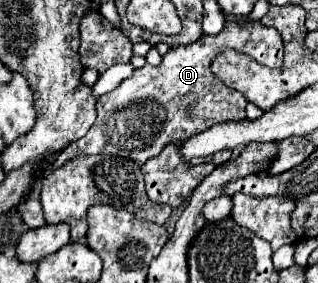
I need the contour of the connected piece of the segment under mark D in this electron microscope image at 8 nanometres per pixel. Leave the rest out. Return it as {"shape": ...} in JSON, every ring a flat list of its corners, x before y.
{"shape":[[254,21,254,23,226,23,226,27,218,35,202,35,192,45,180,45,180,47,170,49,162,57,162,63,158,67,150,67,146,63,144,67,136,69,132,77,122,81,114,91,98,97,96,123,90,127,90,131,82,139,70,143,64,151,60,151,50,169,60,167,60,165,64,165,66,161,70,161,74,157,96,155,96,153,130,157,130,159,134,159,136,163,142,165,148,159,156,157,164,149,164,145,170,143,170,141,186,141,186,139,190,139,190,135,198,135,198,133,210,129,214,123,226,123,226,121,244,119,246,117,244,107,248,103,244,99,244,95,236,90,229,89,210,71,212,59,224,49,244,51,246,55,250,55,252,59,256,59,258,63,262,63,266,67,282,67,282,37,278,35,276,29,264,27,258,21]]}

